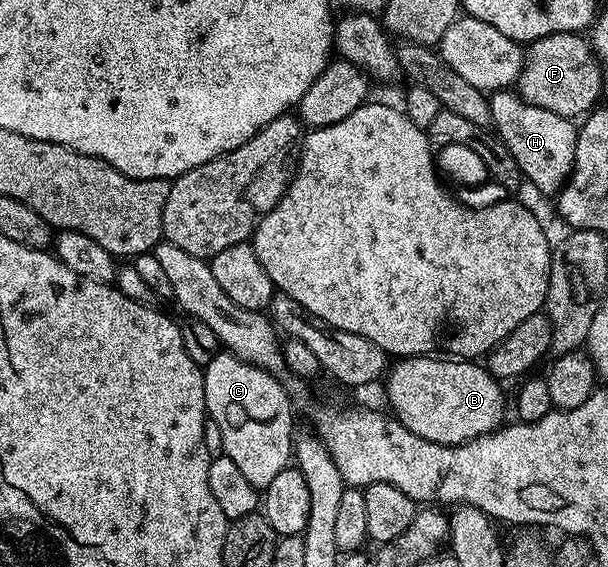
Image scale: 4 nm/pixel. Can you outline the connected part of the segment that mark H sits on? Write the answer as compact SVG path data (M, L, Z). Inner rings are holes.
M498 91L490 97L493 132L512 159L516 159L518 169L529 184L531 181L542 193L562 193L574 171L574 148L578 142L575 122L556 115L556 111L544 111L544 107L529 105L513 92L508 92Z

